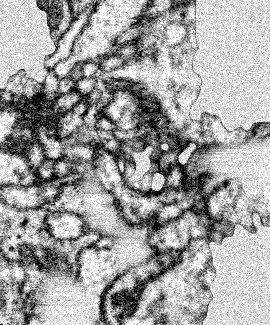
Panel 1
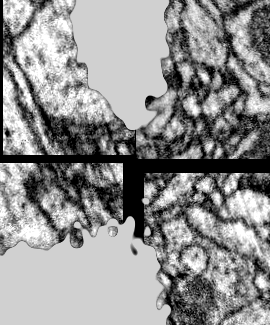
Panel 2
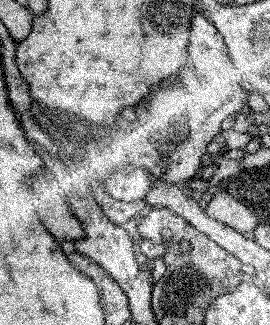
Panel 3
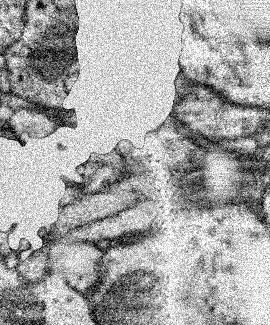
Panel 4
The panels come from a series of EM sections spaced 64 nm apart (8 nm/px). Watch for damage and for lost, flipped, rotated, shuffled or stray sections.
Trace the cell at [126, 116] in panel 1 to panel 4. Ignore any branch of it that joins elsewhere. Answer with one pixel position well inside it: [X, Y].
[138, 219]

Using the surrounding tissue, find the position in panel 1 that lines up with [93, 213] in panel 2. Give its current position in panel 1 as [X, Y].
[147, 226]

